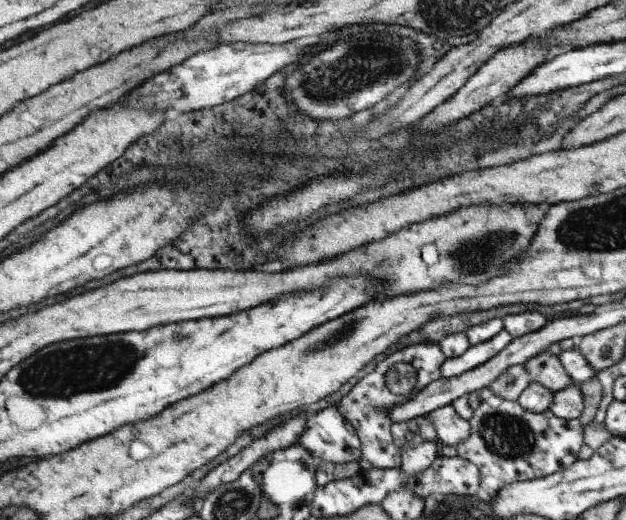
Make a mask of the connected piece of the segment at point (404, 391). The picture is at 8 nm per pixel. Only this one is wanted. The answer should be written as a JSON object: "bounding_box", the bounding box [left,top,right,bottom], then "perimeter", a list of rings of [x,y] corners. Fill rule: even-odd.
{"bounding_box":[336,343,446,471],"perimeter":[[[418,343],[397,351],[378,364],[372,373],[362,378],[347,396],[336,406],[356,428],[361,441],[361,468],[369,471],[374,468],[398,469],[403,457],[401,447],[394,441],[391,427],[394,423],[387,417],[395,405],[414,399],[424,388],[438,380],[440,365],[446,361],[439,346],[435,343]]]}

